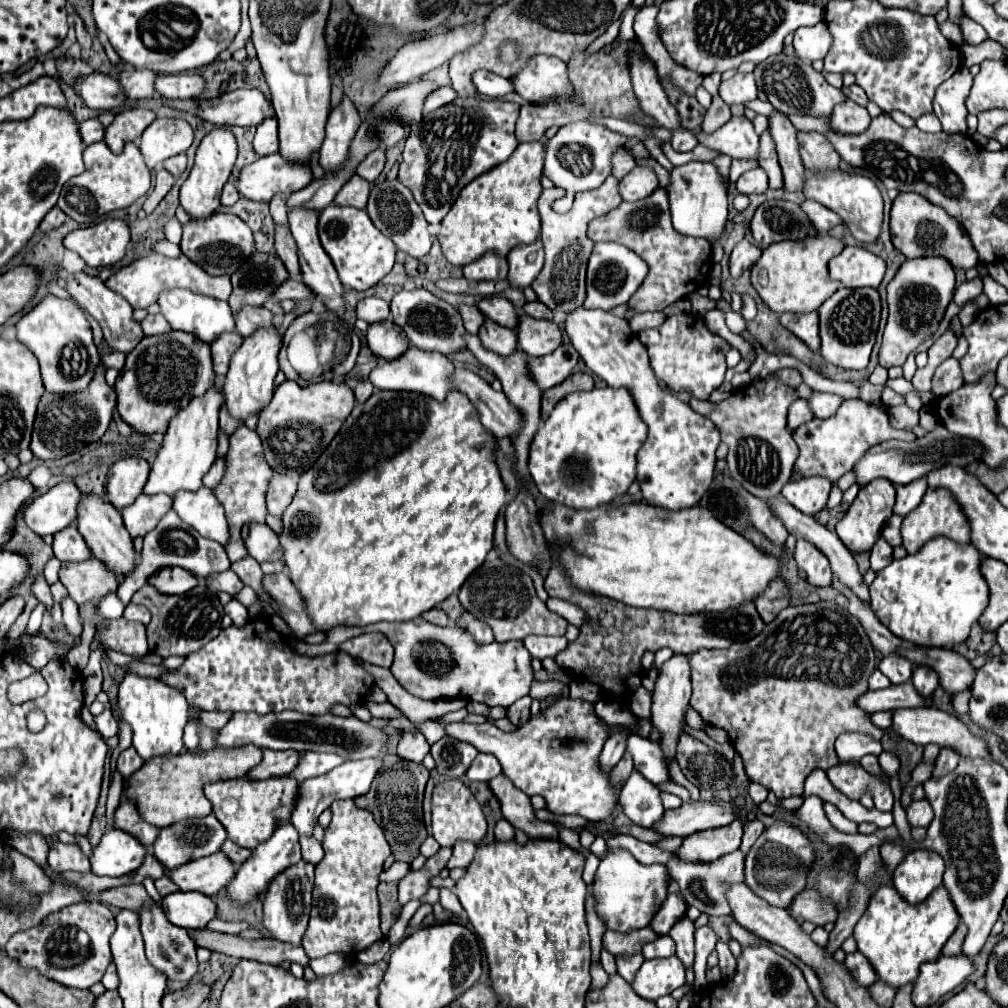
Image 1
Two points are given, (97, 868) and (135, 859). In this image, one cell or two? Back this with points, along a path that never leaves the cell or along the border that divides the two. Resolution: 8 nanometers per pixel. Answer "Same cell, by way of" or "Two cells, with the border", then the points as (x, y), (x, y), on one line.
Same cell, by way of (113, 855), (130, 865)

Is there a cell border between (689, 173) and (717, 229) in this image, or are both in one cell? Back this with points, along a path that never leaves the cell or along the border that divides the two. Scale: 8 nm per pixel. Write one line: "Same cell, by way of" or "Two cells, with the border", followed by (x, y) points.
Same cell, by way of (716, 202)

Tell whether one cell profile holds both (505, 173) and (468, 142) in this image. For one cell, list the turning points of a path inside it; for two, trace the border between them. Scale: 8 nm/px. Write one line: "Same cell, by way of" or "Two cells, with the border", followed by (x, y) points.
Two cells, with the border (462, 189), (466, 187), (466, 184), (477, 179), (478, 176), (493, 170), (501, 163), (509, 160), (514, 150), (519, 146), (519, 143)

